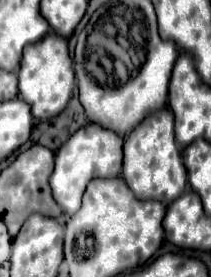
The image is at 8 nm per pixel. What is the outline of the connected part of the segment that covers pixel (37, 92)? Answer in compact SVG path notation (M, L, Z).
M49 33L41 41L25 47L17 77L19 77L19 97L31 105L33 117L51 119L59 115L65 109L67 101L71 99L73 87L75 87L75 73L73 73L73 61L67 49L67 39L61 39L61 35Z

